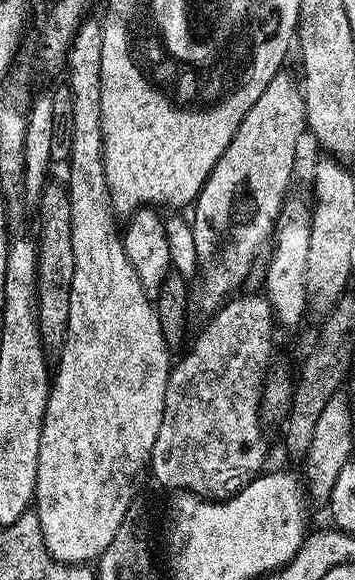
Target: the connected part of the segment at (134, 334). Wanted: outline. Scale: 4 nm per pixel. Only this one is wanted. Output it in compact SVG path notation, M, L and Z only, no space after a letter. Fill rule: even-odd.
M83 21L75 32L74 40L70 45L68 57L64 66L70 69L68 85L72 96L72 148L68 159L70 166L70 207L72 208L72 260L76 260L76 268L72 272L72 300L68 300L68 332L66 342L62 345L58 358L58 370L53 371L50 383L50 395L46 401L46 411L40 432L40 460L36 472L36 488L34 489L33 505L40 520L40 532L44 536L44 544L48 552L58 562L67 564L93 563L112 544L112 536L120 532L120 524L124 524L128 508L135 501L134 481L141 476L142 470L147 469L150 453L156 444L156 432L160 432L160 420L164 420L164 392L168 388L168 376L172 365L171 347L167 346L162 329L157 305L151 295L140 284L140 276L136 268L128 260L119 238L120 230L114 227L116 215L110 205L108 180L104 176L104 156L102 155L102 125L100 124L100 48L102 47L102 28L97 21Z

